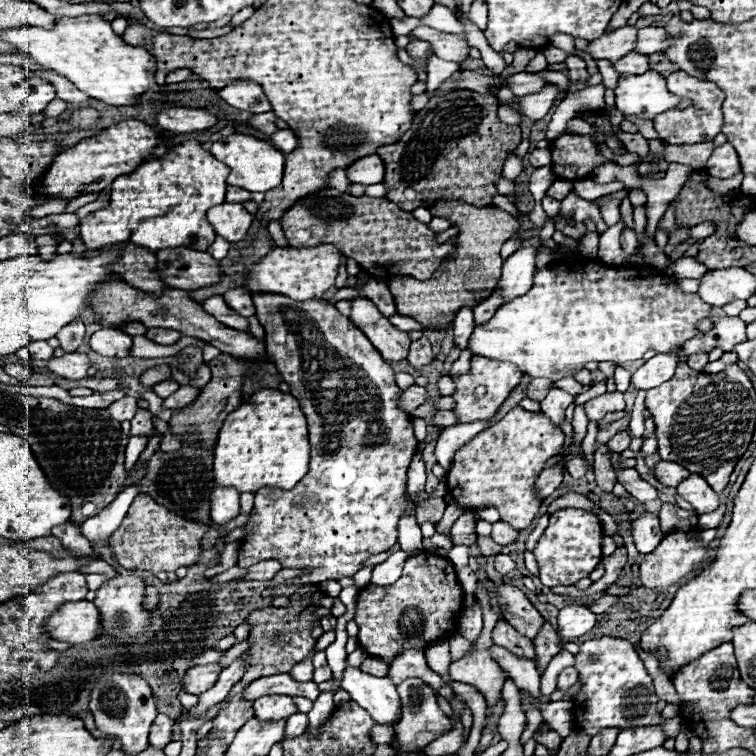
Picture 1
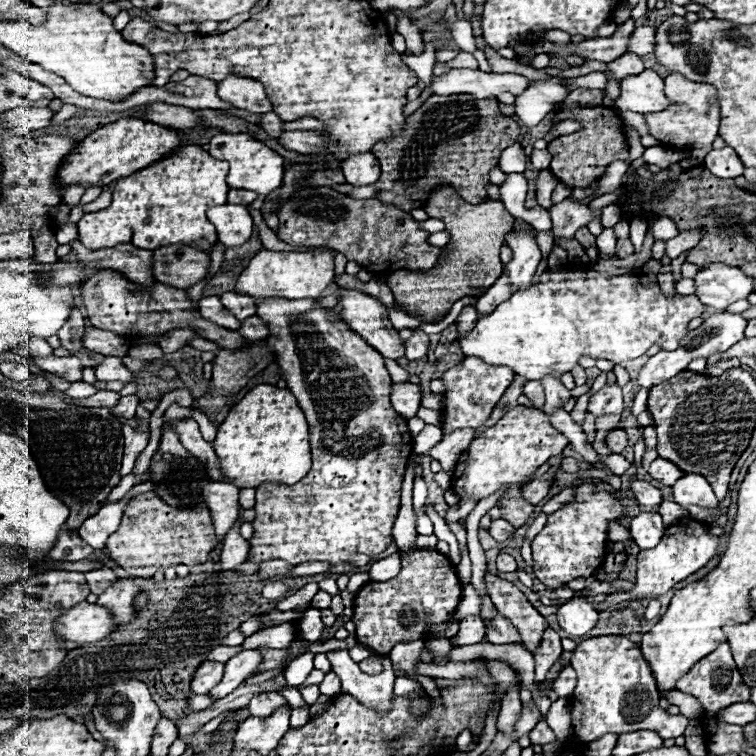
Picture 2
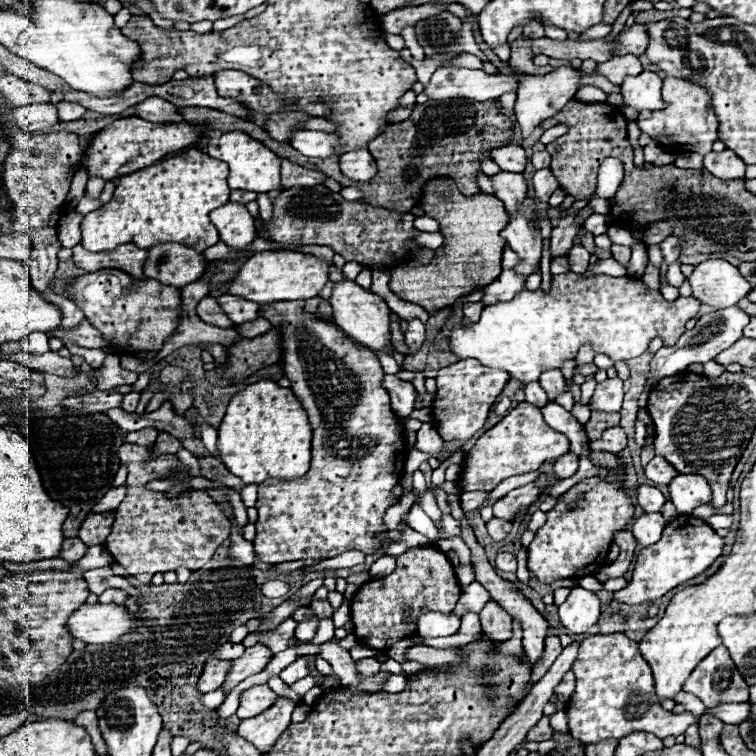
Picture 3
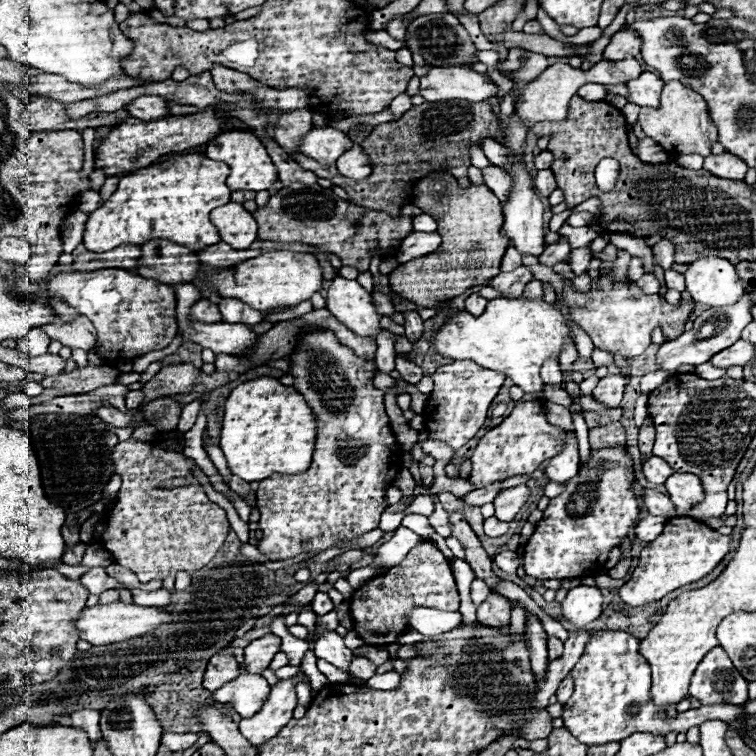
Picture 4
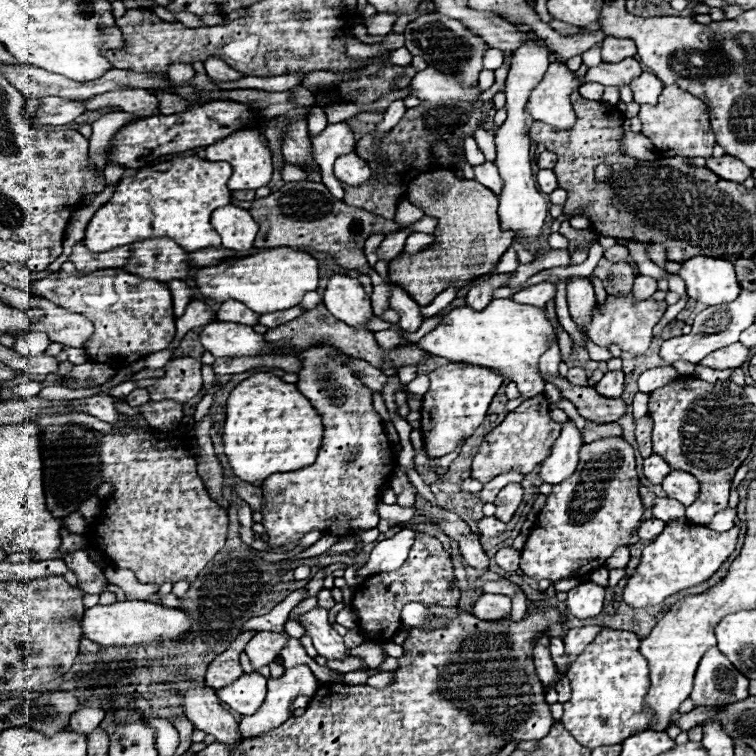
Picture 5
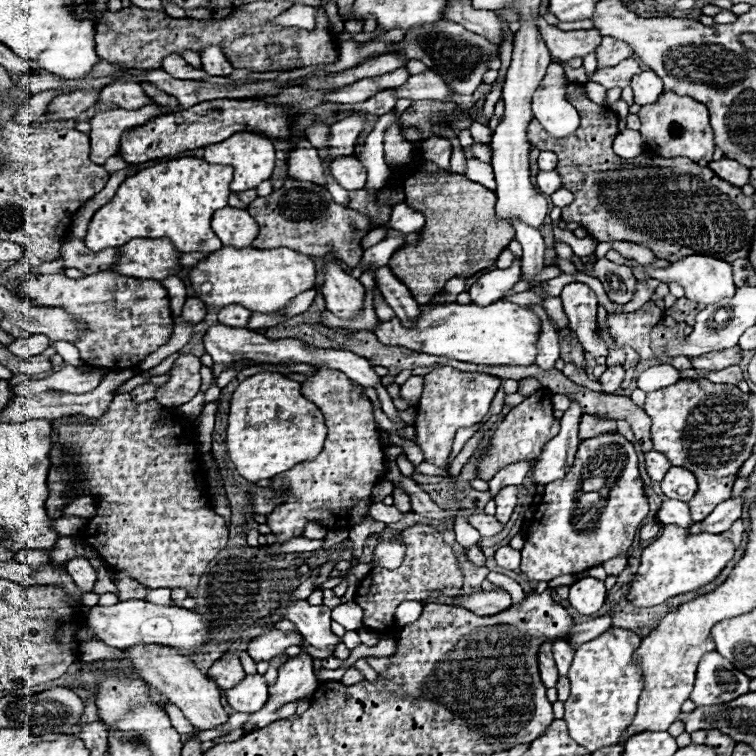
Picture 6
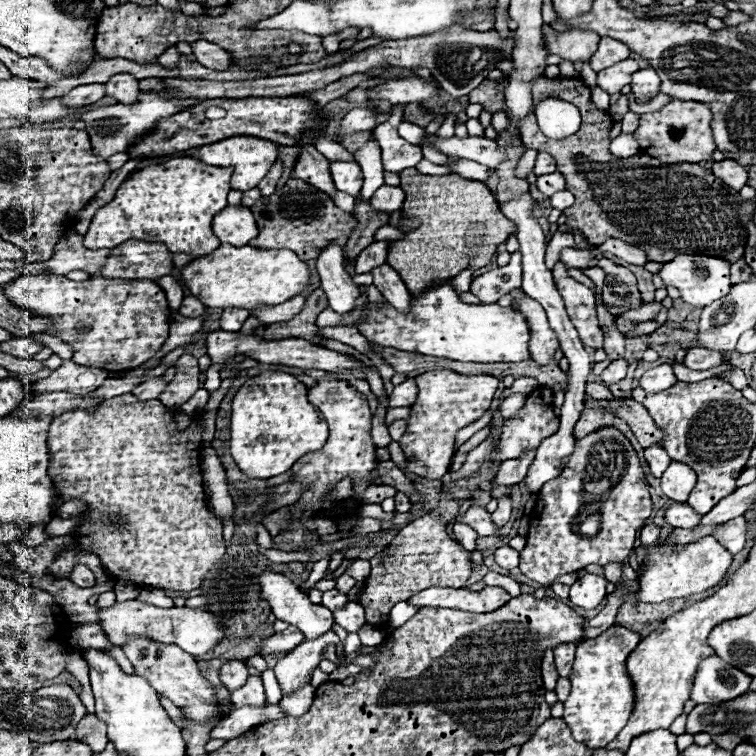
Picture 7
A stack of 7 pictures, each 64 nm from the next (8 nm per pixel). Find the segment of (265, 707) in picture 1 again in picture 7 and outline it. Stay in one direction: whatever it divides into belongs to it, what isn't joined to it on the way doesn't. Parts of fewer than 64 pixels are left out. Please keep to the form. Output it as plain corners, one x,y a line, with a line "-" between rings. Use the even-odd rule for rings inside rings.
250,676
250,680
246,680
246,684
242,688
230,692
230,702
236,708
266,706
266,694
264,694
264,686
262,686
262,678
260,676

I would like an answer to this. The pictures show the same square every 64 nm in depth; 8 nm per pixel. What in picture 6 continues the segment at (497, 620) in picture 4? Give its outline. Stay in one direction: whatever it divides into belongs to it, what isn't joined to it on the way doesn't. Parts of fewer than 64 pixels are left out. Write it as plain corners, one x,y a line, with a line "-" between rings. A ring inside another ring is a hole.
494,590
494,592
476,592
472,596
458,596
458,598
446,598
446,596
434,596
430,602
438,604
450,604
450,606
462,606
478,616
494,616
496,612
504,612
510,608
510,594
504,590

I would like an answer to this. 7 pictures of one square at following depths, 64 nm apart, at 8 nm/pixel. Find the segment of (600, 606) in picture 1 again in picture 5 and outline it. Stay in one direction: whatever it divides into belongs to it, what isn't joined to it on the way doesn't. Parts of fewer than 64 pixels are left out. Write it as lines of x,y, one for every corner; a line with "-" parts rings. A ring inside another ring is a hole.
690,522
666,524
664,532
642,550
640,564
622,590
622,600
632,608
656,606
662,604
670,594
708,580
734,552
736,540
738,528
728,532
710,532
710,528

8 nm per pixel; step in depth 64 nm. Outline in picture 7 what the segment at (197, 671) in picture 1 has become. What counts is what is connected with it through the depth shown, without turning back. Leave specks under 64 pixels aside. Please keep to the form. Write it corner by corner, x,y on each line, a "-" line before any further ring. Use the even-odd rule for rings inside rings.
228,660
226,664
220,666
220,680
230,692
242,688
246,684
246,678
248,678
246,666
240,660

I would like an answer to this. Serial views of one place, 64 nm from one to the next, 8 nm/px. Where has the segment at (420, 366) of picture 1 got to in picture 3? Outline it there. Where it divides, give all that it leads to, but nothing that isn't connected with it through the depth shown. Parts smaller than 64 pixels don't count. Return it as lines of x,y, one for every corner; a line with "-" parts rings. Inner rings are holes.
410,320
408,322
408,332
404,336
404,342
408,346
408,354
420,352
424,340
426,340
426,328
424,328
424,324
420,320

